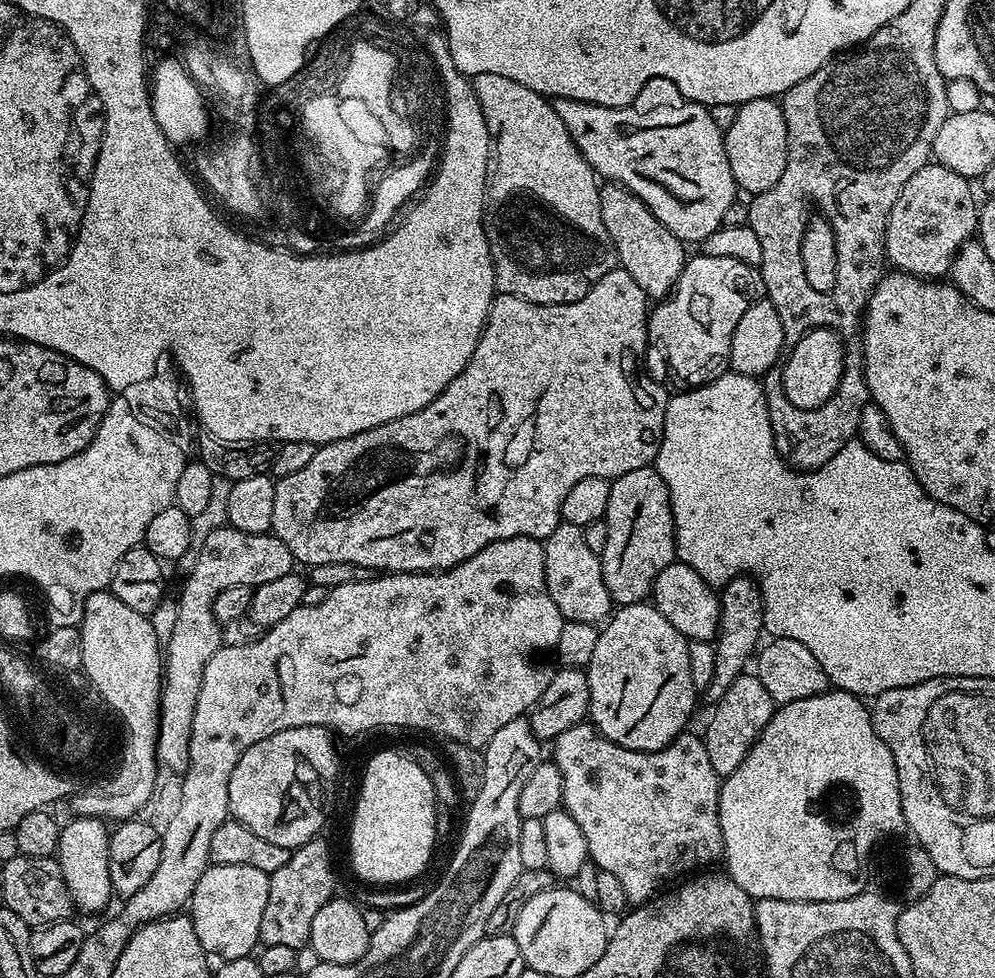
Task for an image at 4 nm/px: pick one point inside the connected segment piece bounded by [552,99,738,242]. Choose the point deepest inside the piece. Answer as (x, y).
(673, 158)

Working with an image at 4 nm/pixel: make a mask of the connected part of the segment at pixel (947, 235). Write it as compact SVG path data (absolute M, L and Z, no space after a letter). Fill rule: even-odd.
M930 162L922 166L922 170L917 170L906 186L902 186L902 194L898 194L898 199L894 201L894 210L890 210L884 243L887 263L895 271L925 278L944 278L951 273L956 252L978 232L978 200L976 204L976 196L968 184L971 184L969 177L954 174L954 170Z

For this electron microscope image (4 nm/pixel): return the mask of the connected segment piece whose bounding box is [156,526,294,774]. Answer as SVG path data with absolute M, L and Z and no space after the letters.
M231 526L206 534L206 542L196 552L194 566L187 569L184 589L176 600L178 619L166 642L162 656L162 691L160 693L160 737L156 743L156 759L170 771L183 774L190 762L190 736L194 722L194 706L202 686L202 674L210 658L222 647L222 626L214 618L214 600L230 586L255 586L274 582L282 574L293 571L290 546L272 532L250 534Z

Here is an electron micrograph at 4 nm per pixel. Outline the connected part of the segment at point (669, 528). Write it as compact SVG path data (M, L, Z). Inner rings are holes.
M652 466L630 470L626 474L617 476L611 481L611 486L610 506L604 515L604 519L608 522L606 550L599 556L602 574L617 605L639 604L651 597L652 587L658 574L662 574L662 570L666 570L666 566L670 566L677 559L676 527L672 517L670 494L666 482L662 482L662 474L658 474Z

